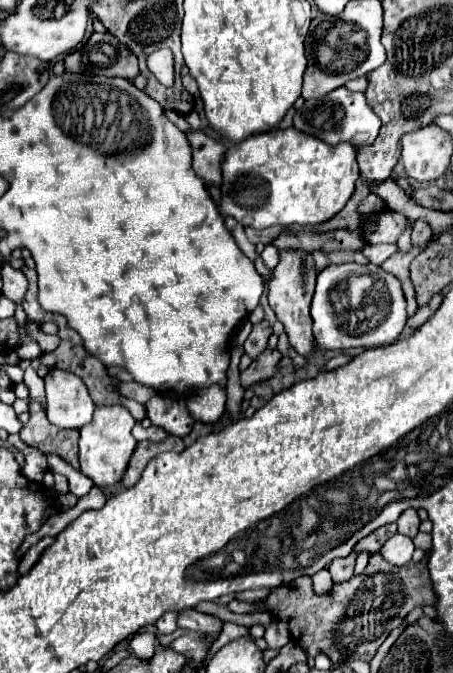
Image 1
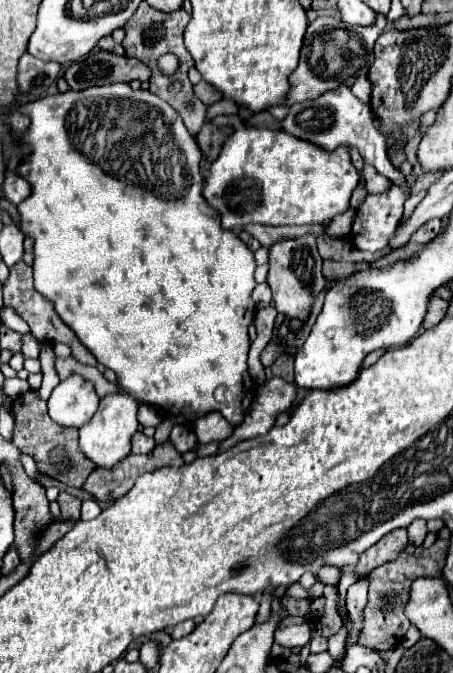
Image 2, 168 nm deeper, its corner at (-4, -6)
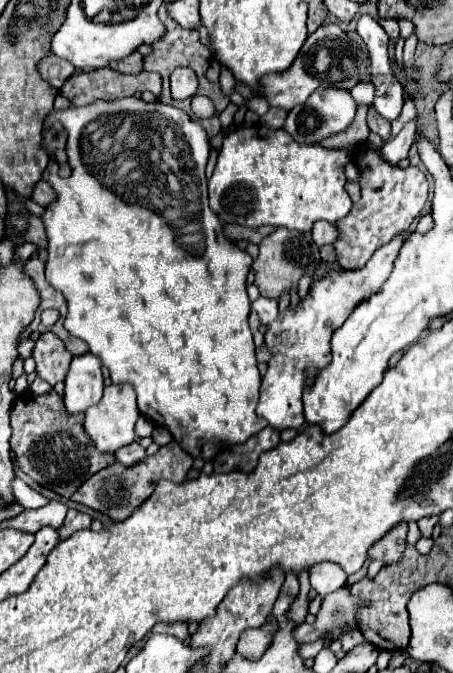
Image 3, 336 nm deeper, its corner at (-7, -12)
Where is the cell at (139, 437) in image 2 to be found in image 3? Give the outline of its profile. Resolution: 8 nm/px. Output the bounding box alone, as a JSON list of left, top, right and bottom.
[115,442,145,466]

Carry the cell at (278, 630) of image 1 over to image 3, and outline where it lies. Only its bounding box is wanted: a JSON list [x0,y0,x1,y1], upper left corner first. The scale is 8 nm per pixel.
[295,586,369,644]

